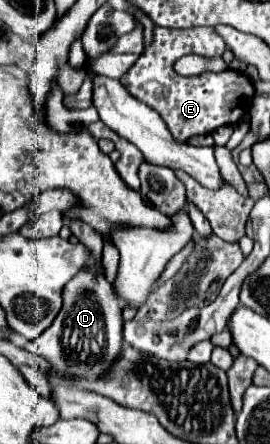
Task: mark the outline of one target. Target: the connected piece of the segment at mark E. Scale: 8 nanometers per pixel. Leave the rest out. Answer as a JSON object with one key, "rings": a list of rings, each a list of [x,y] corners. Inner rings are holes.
{"rings":[[[193,27],[193,29],[157,29],[153,43],[141,53],[137,63],[125,73],[121,83],[125,89],[151,109],[155,109],[175,141],[183,143],[191,135],[207,135],[213,133],[221,125],[235,125],[247,111],[247,105],[251,105],[253,97],[253,85],[251,81],[233,69],[225,69],[221,73],[205,71],[201,75],[181,77],[175,73],[173,65],[177,59],[185,55],[201,55],[207,59],[221,57],[225,51],[225,45],[217,33],[213,33],[211,27]],[[249,85],[249,97],[245,95]]]}

